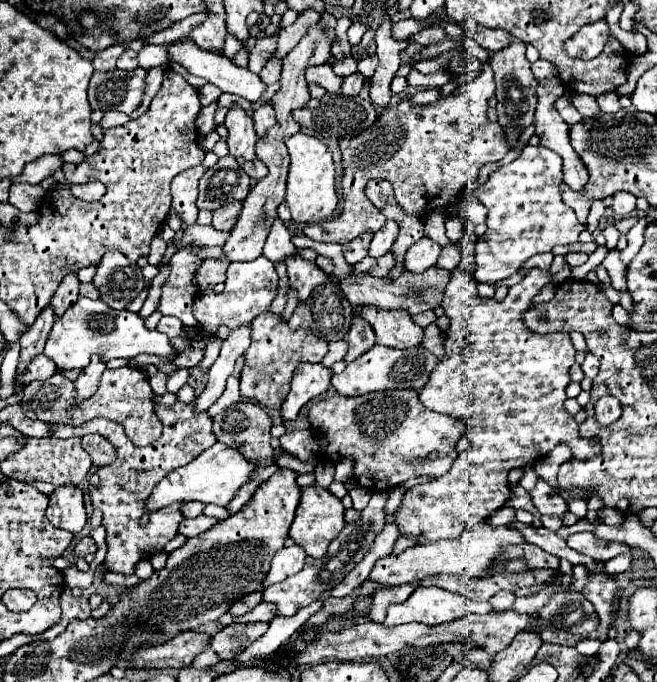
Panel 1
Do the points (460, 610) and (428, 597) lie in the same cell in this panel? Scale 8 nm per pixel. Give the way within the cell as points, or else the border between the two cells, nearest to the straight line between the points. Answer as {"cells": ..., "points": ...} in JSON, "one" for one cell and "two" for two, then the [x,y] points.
{"cells":"one","points":[[443,606],[429,604]]}

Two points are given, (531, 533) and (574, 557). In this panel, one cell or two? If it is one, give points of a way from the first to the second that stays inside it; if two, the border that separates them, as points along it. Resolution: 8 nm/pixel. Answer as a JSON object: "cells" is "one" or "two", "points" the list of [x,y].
{"cells":"one","points":[[553,546]]}

